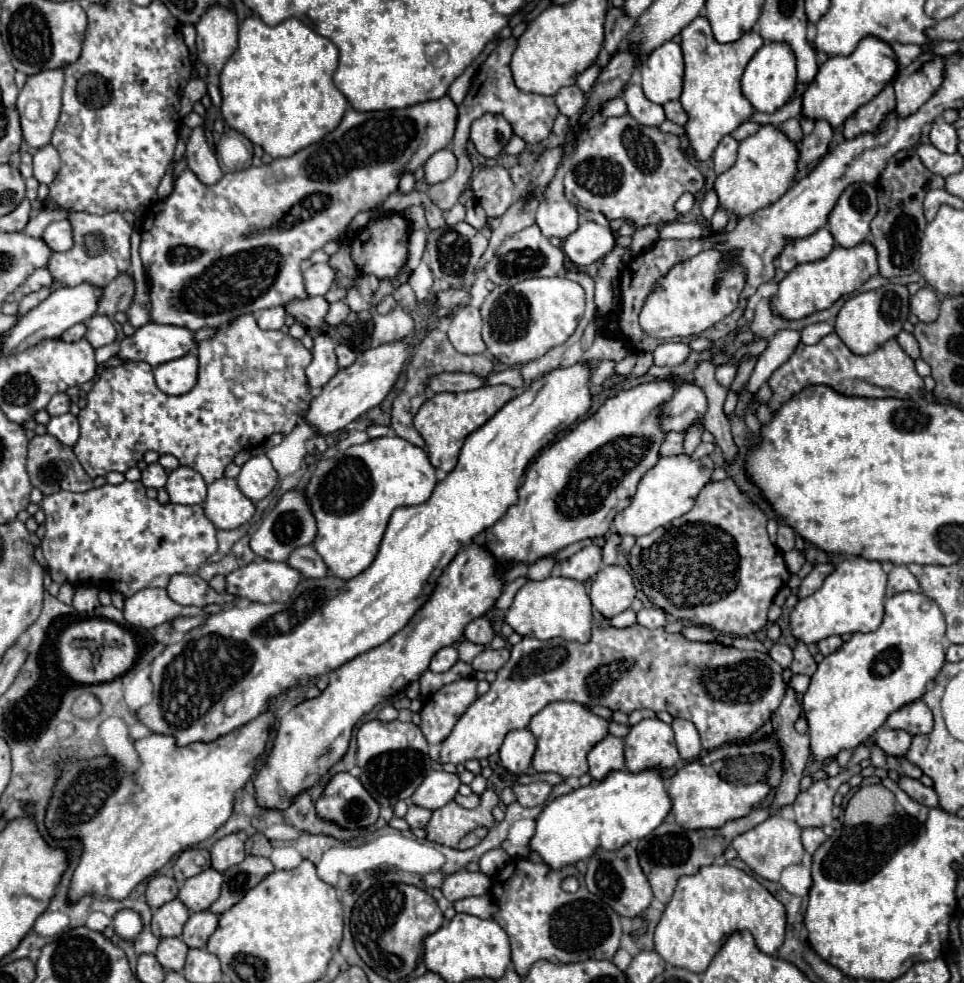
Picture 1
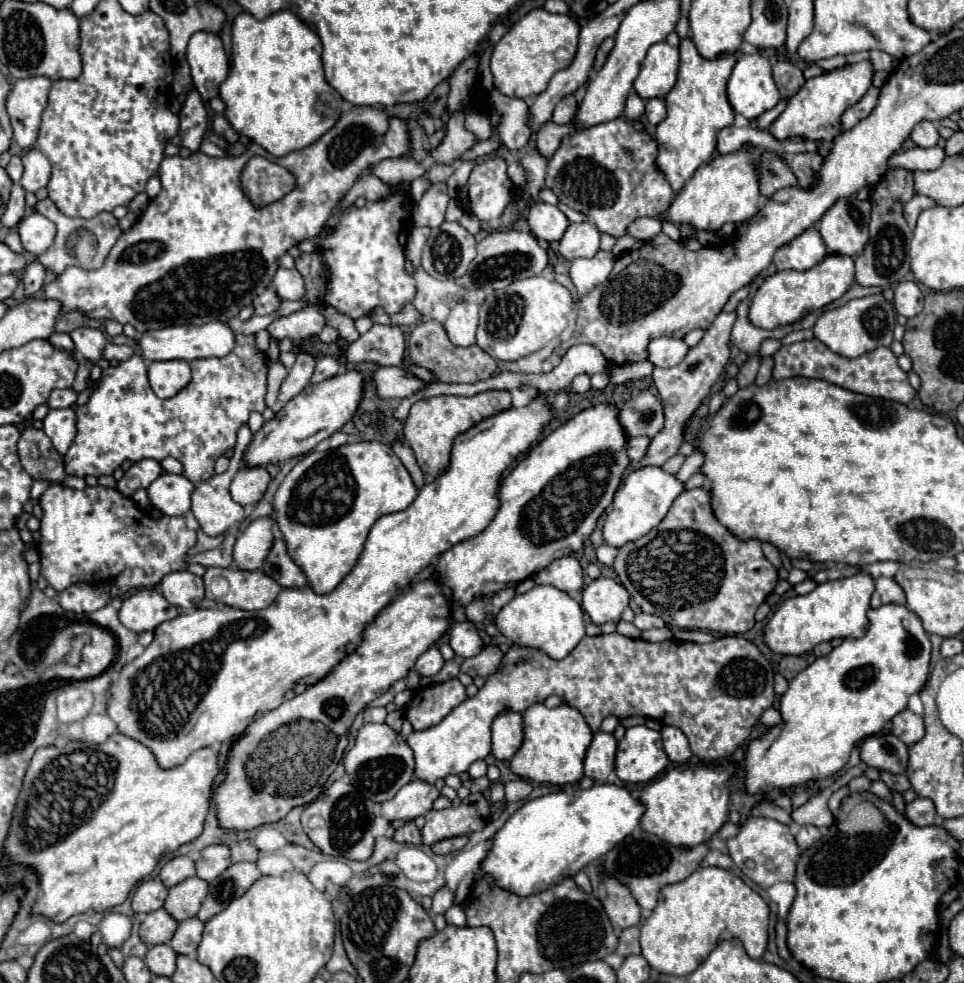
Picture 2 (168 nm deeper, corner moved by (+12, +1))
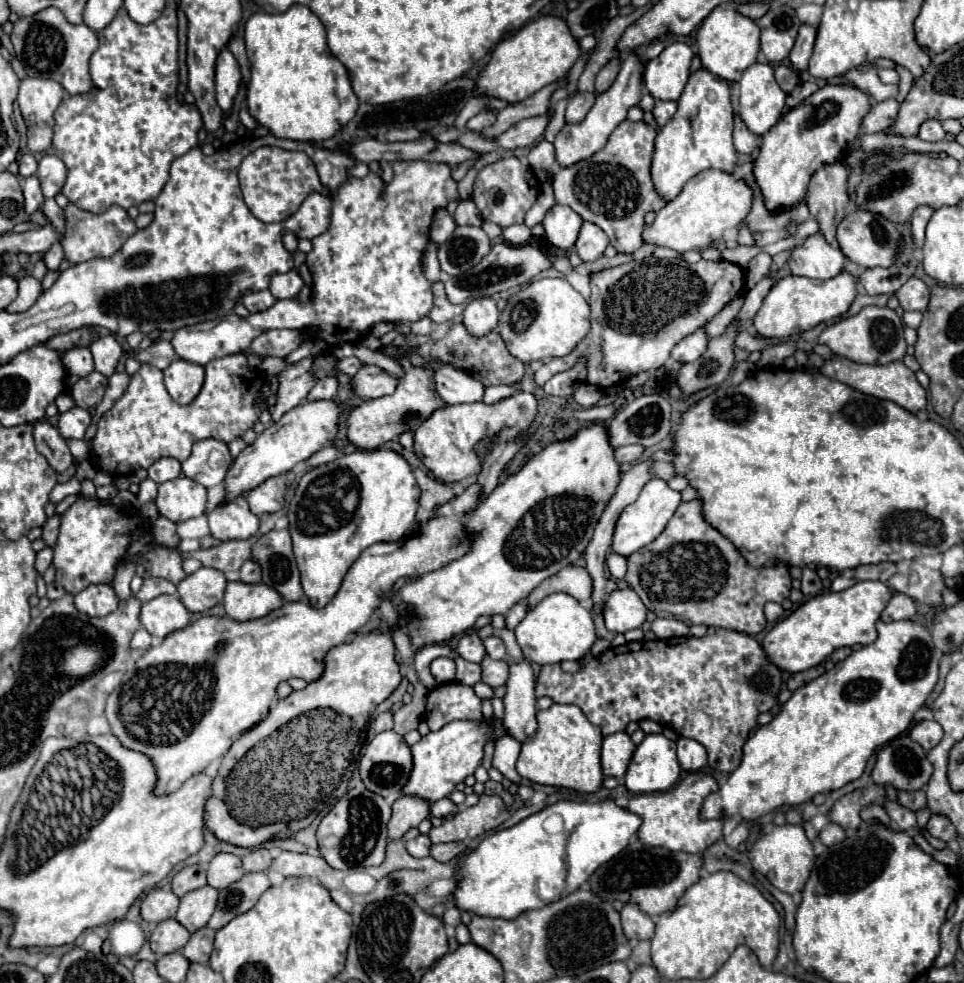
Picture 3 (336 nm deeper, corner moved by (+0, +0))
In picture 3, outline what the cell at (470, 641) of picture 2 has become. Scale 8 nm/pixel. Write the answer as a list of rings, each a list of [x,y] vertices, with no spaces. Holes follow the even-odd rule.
[[[475,629],[467,631],[467,633],[459,639],[457,653],[459,653],[463,659],[471,661],[471,663],[481,663],[483,657],[487,655],[487,653],[485,653],[485,645],[483,645],[483,641],[481,641],[481,637],[477,635]]]

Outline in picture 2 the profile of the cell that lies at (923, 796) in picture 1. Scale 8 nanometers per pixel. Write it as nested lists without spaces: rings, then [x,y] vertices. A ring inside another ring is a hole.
[[[917,798],[911,804],[907,804],[907,818],[915,826],[931,826],[935,824],[935,808],[933,802],[927,798]]]

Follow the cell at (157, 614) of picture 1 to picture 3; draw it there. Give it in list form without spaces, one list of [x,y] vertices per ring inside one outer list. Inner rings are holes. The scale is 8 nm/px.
[[[159,595],[141,605],[141,625],[153,635],[169,635],[189,623],[185,605],[175,595]]]

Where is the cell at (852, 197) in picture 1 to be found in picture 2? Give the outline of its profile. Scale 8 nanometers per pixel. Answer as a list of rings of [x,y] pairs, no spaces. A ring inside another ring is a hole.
[[[855,196],[841,198],[821,218],[819,234],[829,254],[859,256],[869,240],[871,204],[861,202]]]

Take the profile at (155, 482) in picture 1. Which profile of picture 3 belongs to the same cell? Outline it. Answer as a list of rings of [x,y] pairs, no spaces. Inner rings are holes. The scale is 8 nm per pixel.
[[[163,457],[159,461],[155,461],[149,469],[149,479],[153,479],[157,485],[165,483],[165,481],[171,481],[171,479],[177,479],[181,475],[181,463],[177,459],[171,459],[171,457]]]

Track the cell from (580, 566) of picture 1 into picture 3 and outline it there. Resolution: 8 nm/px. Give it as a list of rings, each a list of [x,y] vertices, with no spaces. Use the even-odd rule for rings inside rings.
[[[577,565],[563,567],[563,571],[559,571],[559,575],[551,575],[551,579],[545,579],[535,591],[531,591],[531,595],[527,597],[529,609],[535,607],[543,597],[557,593],[557,591],[569,593],[577,601],[585,601],[593,593],[593,579],[585,567],[577,567]]]

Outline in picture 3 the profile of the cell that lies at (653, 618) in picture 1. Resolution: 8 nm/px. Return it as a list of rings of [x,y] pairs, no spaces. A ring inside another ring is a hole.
[[[655,619],[651,623],[653,633],[659,639],[671,639],[671,637],[685,637],[689,633],[687,623],[679,623],[677,619]]]

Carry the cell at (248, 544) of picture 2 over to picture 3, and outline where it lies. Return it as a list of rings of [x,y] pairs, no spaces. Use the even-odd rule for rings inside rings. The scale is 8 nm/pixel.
[[[247,559],[241,567],[241,581],[259,583],[261,581],[261,565],[255,559]]]

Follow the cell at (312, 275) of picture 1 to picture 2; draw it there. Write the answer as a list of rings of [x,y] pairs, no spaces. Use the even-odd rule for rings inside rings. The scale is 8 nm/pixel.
[[[279,268],[275,272],[275,278],[273,278],[271,286],[281,300],[303,300],[305,298],[303,276],[295,268],[293,270]]]

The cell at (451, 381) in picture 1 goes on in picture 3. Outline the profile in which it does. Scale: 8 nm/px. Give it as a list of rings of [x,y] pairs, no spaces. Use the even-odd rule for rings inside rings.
[[[365,365],[363,371],[359,371],[353,377],[353,387],[359,397],[363,399],[379,399],[385,395],[391,395],[397,389],[399,379],[389,375],[377,365]]]

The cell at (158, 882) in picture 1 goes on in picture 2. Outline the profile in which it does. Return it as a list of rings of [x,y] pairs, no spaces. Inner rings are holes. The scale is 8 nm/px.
[[[147,880],[141,882],[133,894],[133,912],[149,914],[159,908],[163,908],[163,902],[167,898],[167,888],[159,880]]]

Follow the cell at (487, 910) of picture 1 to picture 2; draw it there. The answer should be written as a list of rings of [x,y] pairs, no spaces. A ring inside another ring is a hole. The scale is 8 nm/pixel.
[[[461,904],[461,906],[451,906],[451,908],[445,912],[445,920],[447,920],[447,924],[453,924],[453,926],[465,926],[463,904]]]

